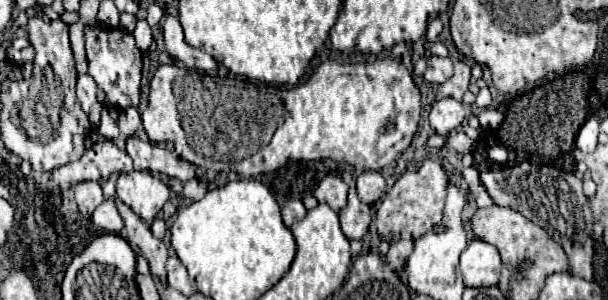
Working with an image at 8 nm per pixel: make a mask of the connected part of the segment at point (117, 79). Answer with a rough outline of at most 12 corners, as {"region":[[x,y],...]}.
{"region":[[85,26],[89,76],[103,108],[141,104],[133,34]]}

